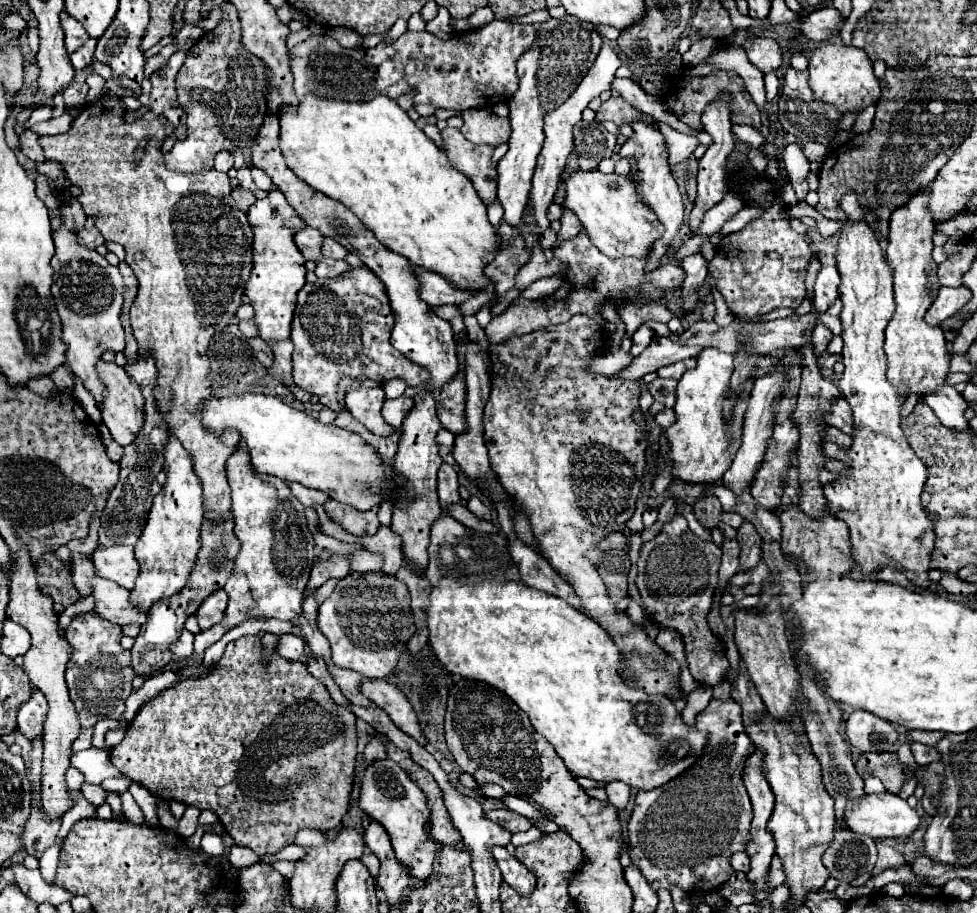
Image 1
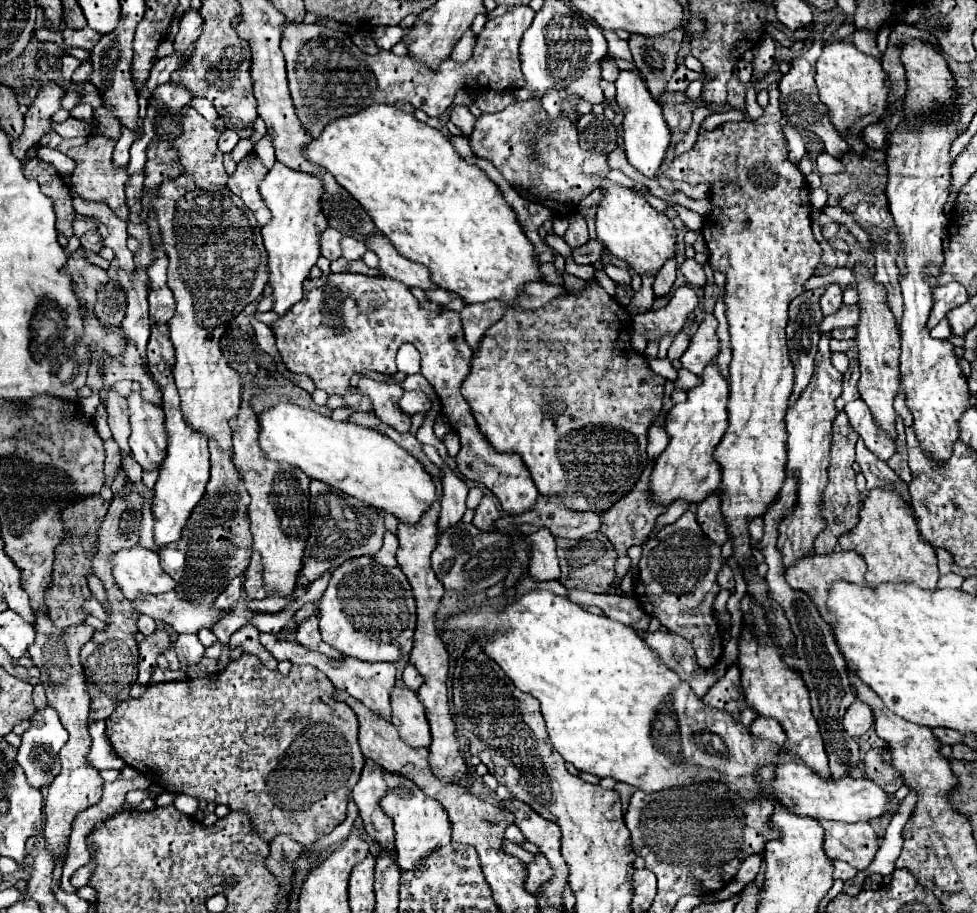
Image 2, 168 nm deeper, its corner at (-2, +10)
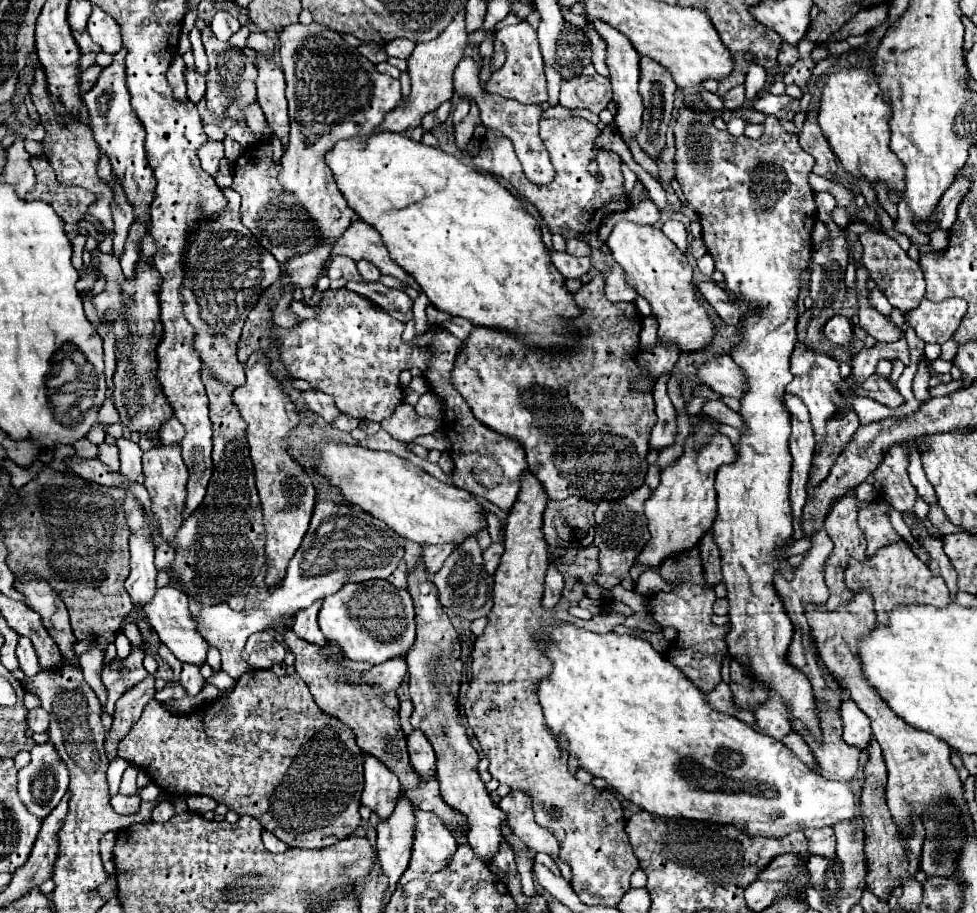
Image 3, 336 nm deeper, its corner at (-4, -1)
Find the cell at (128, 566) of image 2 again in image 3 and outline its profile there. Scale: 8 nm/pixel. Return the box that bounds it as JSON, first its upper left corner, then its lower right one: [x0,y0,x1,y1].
[146,585,208,667]

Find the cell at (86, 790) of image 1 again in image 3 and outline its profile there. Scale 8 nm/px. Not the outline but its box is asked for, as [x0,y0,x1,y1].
[112,795,140,815]

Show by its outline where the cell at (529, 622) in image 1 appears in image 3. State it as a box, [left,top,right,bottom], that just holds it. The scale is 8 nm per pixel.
[538,623,858,839]

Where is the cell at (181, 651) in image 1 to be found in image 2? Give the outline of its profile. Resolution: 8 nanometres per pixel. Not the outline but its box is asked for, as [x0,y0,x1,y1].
[174,634,206,664]

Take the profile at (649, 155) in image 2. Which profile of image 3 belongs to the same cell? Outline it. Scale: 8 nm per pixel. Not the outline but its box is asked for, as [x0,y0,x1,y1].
[592,19,644,139]

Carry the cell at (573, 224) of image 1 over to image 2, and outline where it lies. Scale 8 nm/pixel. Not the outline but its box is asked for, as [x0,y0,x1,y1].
[563,214,590,249]

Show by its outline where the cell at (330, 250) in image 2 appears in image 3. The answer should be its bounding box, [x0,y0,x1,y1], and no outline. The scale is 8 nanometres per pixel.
[328,257,362,281]

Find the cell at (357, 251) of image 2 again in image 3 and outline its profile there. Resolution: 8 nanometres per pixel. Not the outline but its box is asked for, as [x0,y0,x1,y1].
[358,261,380,281]

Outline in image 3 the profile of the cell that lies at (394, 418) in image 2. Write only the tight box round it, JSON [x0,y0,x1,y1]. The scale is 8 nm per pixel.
[380,403,440,443]

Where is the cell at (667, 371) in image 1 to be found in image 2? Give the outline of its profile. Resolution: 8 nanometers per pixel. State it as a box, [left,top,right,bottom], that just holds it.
[680,310,720,374]

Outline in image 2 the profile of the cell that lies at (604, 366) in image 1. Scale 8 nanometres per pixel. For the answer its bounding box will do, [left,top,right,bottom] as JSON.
[648,358,676,380]

